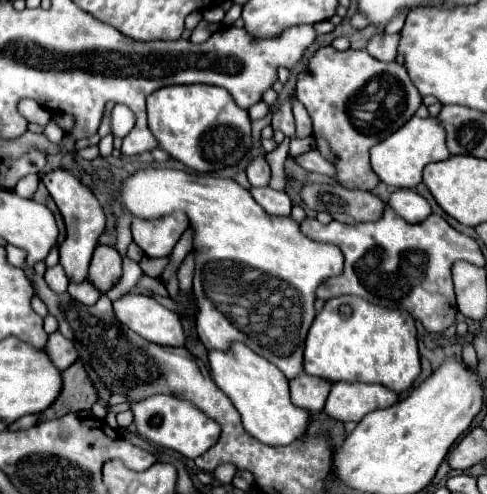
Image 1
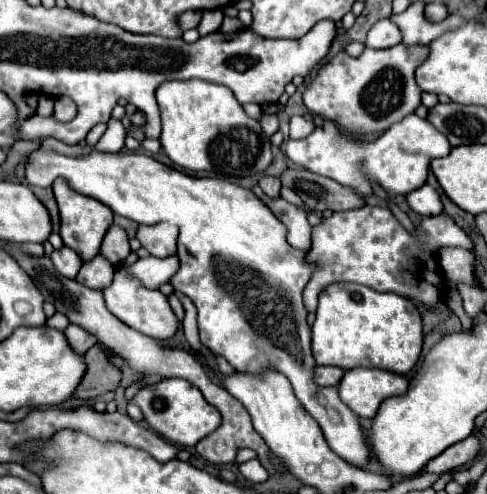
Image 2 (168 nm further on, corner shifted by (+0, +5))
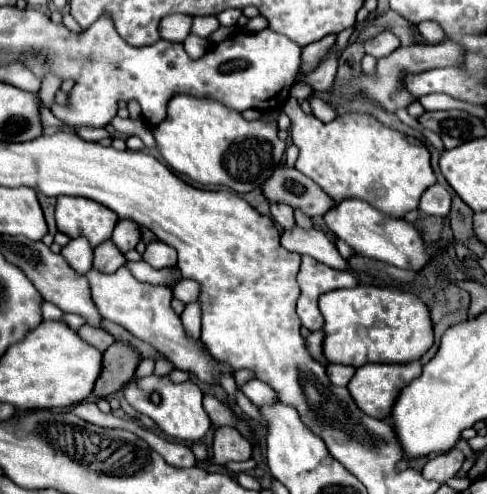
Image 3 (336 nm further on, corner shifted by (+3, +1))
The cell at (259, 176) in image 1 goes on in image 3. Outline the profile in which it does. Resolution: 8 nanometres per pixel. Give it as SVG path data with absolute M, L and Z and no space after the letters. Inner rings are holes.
M271 204L271 216L283 230L291 230L295 226L293 208L287 204Z

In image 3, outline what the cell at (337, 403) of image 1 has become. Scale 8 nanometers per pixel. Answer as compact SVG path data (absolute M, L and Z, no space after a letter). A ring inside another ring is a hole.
M413 360L409 364L365 364L361 368L357 368L353 380L349 382L349 392L353 394L353 400L357 402L357 406L379 420L389 420L391 418L391 408L399 396L399 392L421 374L423 366L419 360Z

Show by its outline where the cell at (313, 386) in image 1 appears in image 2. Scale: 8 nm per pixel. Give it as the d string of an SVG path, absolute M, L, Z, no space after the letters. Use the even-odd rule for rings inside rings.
M316 366L314 368L314 382L318 386L336 386L342 378L344 370L332 368L332 366Z

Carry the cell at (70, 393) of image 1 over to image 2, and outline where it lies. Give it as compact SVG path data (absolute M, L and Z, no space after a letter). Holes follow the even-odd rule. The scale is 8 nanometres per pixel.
M100 344L92 346L84 354L84 362L86 362L86 372L74 392L74 398L90 400L90 398L98 398L106 392L116 390L116 386L120 382L120 370L116 370L108 362L108 354L106 354L104 346L100 346Z

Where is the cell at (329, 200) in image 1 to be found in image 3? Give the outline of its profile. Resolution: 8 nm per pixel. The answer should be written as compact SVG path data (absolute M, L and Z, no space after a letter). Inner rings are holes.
M281 164L263 184L263 194L269 204L285 202L311 218L323 216L329 208L335 206L333 198L329 198L311 178L295 168L287 168L285 164Z

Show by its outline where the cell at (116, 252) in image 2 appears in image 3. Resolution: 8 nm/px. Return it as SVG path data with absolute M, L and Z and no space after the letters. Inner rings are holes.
M119 220L111 238L113 238L113 242L117 242L117 246L123 252L129 252L141 240L141 230L139 230L137 222L133 222L133 220Z

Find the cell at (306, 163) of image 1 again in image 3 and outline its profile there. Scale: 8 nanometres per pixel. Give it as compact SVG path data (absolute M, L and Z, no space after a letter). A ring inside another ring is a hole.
M292 97L281 110L293 122L293 144L301 150L295 168L315 180L335 202L361 198L385 214L403 218L407 212L419 208L421 194L437 182L429 162L429 150L403 132L383 126L375 116L349 112L325 124L313 114L305 116L298 101Z

